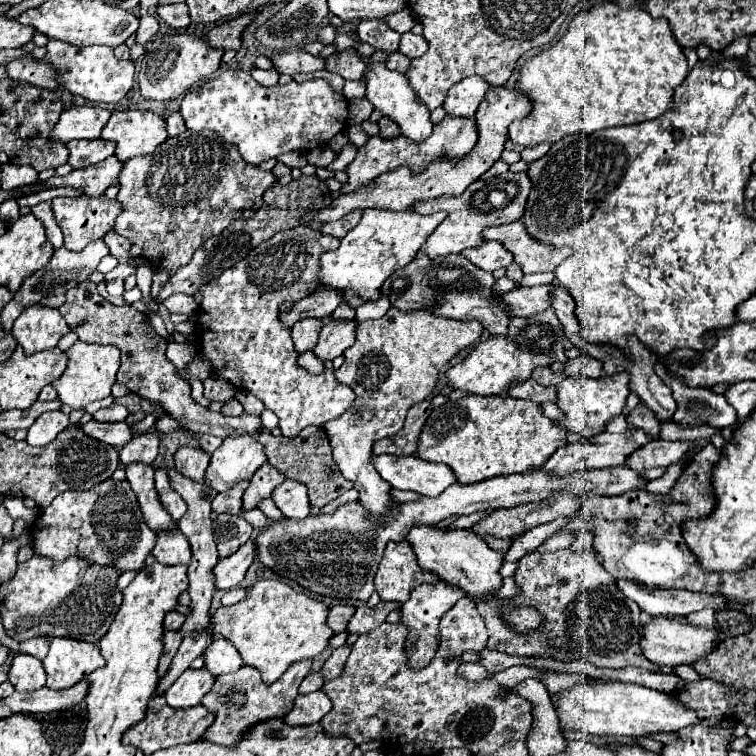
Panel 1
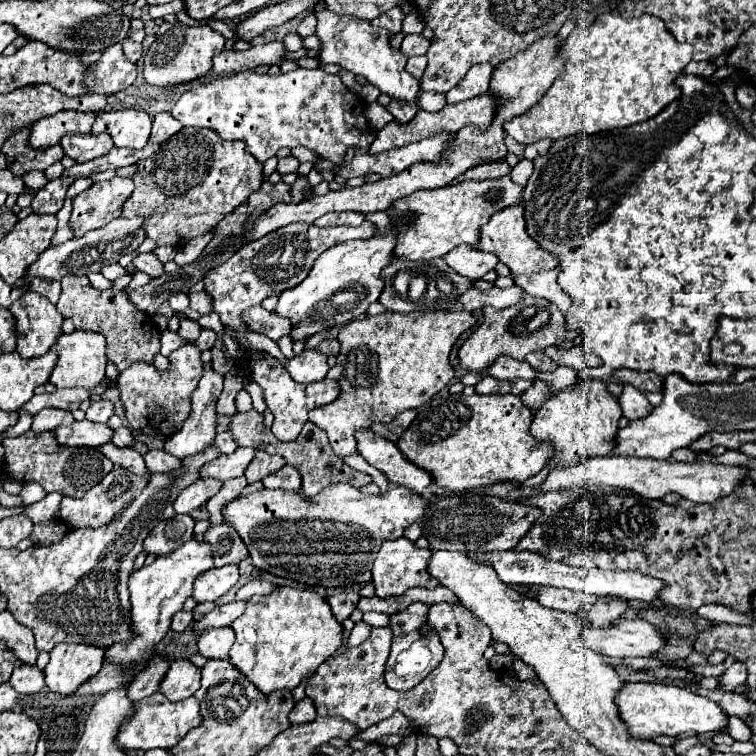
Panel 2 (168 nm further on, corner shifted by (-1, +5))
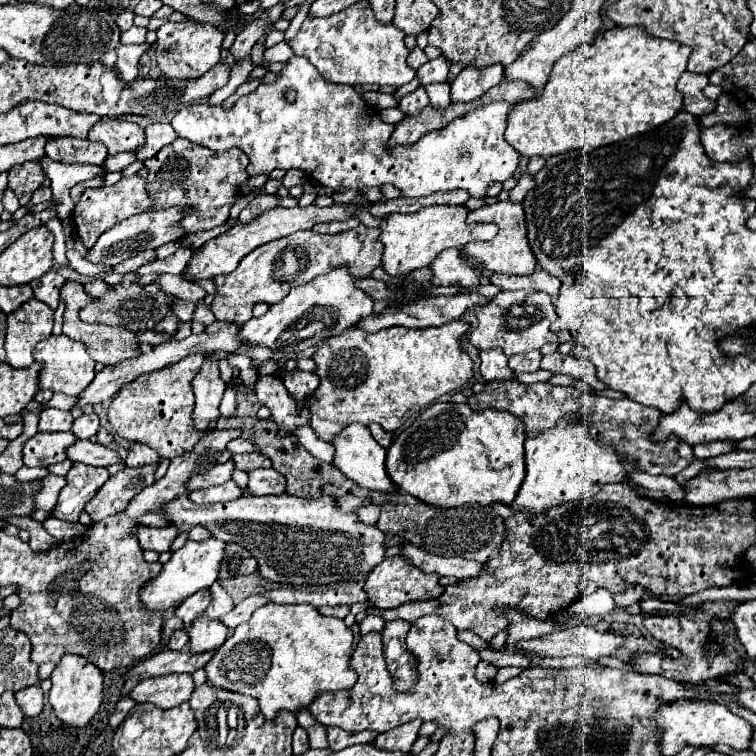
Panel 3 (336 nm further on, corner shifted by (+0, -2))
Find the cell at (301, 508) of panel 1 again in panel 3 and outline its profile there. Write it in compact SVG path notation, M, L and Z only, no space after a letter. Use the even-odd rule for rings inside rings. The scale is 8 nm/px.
M255 469L249 473L251 495L283 495L287 491L287 479L275 469Z

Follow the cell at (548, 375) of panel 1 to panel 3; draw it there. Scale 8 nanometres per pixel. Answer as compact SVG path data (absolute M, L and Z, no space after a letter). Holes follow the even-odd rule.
M531 351L531 353L523 353L519 357L511 357L509 359L509 365L515 373L521 373L521 371L537 371L539 365L541 365L541 359L543 355L539 351Z

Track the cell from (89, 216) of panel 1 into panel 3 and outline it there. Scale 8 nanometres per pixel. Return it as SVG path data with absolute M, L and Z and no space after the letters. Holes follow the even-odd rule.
M133 175L133 177L123 177L119 179L115 185L111 187L99 187L99 189L87 189L79 203L75 205L73 209L73 223L75 223L75 229L77 229L77 235L81 237L83 245L85 247L91 247L97 237L105 231L105 229L111 229L113 225L117 225L119 221L127 219L129 215L135 215L137 211L143 211L151 205L151 199L147 197L147 191L145 191L145 179L139 177L139 175Z

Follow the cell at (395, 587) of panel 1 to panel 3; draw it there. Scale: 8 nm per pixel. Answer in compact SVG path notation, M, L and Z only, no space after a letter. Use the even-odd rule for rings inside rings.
M397 555L397 557L385 557L367 577L365 581L365 591L369 595L369 601L379 607L379 609L395 609L403 603L409 601L419 601L419 599L435 599L443 593L443 587L439 585L439 575L435 573L425 573L419 567L415 567L407 557Z

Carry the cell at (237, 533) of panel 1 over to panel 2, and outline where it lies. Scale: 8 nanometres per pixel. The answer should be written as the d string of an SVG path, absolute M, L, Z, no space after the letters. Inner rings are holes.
M226 522L206 530L204 540L210 542L210 546L212 546L216 568L226 566L226 564L238 564L248 556L248 550L246 550L242 538Z

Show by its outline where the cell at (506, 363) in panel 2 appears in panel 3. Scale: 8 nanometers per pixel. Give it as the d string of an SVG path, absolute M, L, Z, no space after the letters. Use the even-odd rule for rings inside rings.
M501 349L481 353L481 375L485 381L511 381L515 373L507 365L507 355Z

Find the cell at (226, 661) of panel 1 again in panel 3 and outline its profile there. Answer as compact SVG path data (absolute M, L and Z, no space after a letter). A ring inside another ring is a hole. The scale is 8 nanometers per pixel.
M197 617L189 629L189 647L191 653L207 653L217 651L227 639L229 629L221 621L213 621L207 617Z

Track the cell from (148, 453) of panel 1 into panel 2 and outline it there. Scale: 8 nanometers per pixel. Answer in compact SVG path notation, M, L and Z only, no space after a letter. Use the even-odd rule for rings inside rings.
M126 426L116 428L114 434L112 434L112 442L114 442L116 446L130 446L132 440L134 440L134 438L132 438L132 432L130 432Z

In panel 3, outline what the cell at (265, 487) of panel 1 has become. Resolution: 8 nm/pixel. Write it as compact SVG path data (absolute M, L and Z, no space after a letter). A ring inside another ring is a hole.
M257 451L245 453L245 455L233 455L233 461L235 461L235 467L245 473L251 473L253 469L259 469L259 467L271 467L271 459L263 457Z

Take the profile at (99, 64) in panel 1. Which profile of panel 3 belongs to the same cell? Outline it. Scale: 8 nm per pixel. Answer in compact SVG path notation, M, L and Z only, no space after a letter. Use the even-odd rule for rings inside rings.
M147 43L143 45L119 45L117 47L117 63L115 71L123 83L133 83L137 79L137 63L141 55L147 51Z

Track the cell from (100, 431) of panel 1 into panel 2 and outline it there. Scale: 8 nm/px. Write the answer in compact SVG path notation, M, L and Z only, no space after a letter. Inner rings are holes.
M72 422L70 426L60 426L54 430L56 442L60 446L90 446L96 448L100 444L106 444L112 440L112 430L106 424L96 424L96 422Z

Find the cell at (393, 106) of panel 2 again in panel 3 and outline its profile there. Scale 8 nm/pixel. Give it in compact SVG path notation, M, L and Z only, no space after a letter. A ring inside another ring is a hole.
M419 87L417 91L405 95L401 101L399 101L399 109L407 115L407 117L417 117L425 107L427 107L429 99L427 99L427 93L423 87Z

